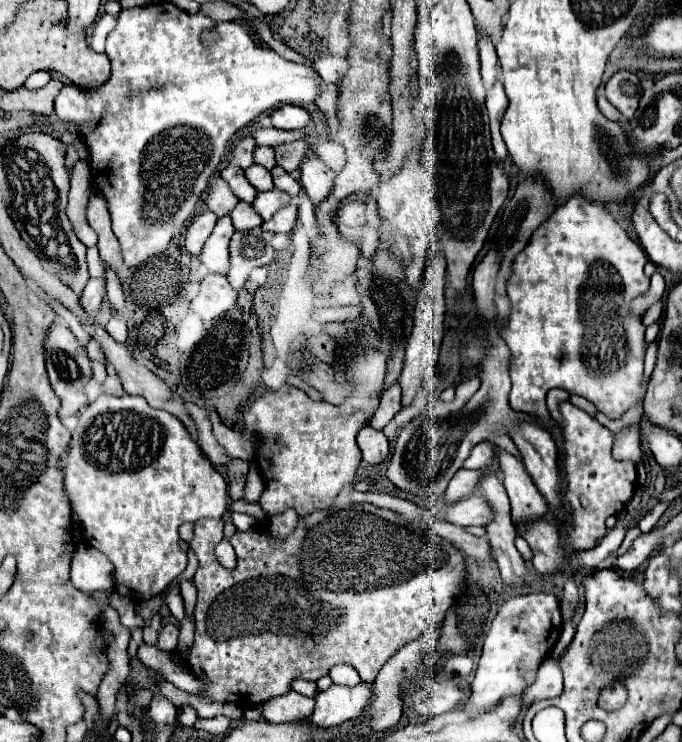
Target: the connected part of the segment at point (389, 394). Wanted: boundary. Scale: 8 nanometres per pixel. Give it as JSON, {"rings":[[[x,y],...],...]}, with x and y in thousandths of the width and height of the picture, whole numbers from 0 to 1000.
{"rings":[[[575,518],[575,520],[560,531],[557,547],[554,547],[548,563],[543,566],[543,574],[545,574],[548,580],[560,580],[560,577],[578,563],[578,558],[587,555],[587,550],[589,550],[587,534],[589,534],[589,531],[587,531],[587,520],[584,520],[584,518]]]}

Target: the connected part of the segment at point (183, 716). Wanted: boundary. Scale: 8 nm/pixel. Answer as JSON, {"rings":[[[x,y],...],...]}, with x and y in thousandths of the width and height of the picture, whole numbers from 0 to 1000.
{"rings":[[[270,951],[270,954],[264,957],[264,962],[261,962],[261,973],[264,973],[267,978],[284,978],[287,968],[290,968],[290,962],[287,962],[287,957],[284,957],[282,951]]]}

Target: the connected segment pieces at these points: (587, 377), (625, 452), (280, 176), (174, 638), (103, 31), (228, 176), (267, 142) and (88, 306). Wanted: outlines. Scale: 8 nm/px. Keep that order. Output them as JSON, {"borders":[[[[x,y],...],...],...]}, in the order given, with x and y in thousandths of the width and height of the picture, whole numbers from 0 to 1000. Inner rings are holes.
{"borders":[[[[850,264],[818,278],[812,288],[792,302],[774,332],[757,345],[745,377],[751,420],[739,442],[739,458],[751,472],[751,553],[806,566],[801,528],[827,520],[833,528],[856,534],[883,558],[903,566],[944,534],[947,439],[941,437],[941,426],[924,418],[927,404],[947,396],[953,388],[953,377],[944,369],[947,353],[947,340],[903,302],[891,283],[883,275],[868,275]]],[[[937,570],[924,571],[912,577],[900,588],[897,612],[906,620],[924,620],[933,628],[941,628],[941,615],[938,615],[938,574]]],[[[413,224],[399,226],[399,240],[402,240],[402,251],[422,259],[425,264],[434,264],[440,259],[440,248]]],[[[243,841],[235,852],[235,860],[232,860],[232,873],[235,876],[243,876],[243,879],[255,879],[258,876],[258,868],[261,868],[261,844],[252,844],[252,841]]],[[[152,19],[141,32],[138,32],[138,46],[135,46],[135,54],[132,54],[132,62],[141,67],[141,70],[152,70],[152,57],[155,57],[155,49],[158,43],[164,40],[172,32],[172,24],[161,22],[161,19]]],[[[337,221],[331,229],[326,229],[326,240],[337,248],[340,259],[343,259],[352,270],[358,270],[358,272],[370,272],[370,270],[372,270],[375,253],[361,243],[355,226]]],[[[381,173],[370,178],[375,194],[387,194],[387,197],[411,197],[419,191],[431,191],[440,189],[446,181],[449,175],[405,175],[405,173]]],[[[129,377],[126,388],[117,396],[117,412],[135,429],[144,423],[150,402],[152,402],[152,380],[150,377]]]]}

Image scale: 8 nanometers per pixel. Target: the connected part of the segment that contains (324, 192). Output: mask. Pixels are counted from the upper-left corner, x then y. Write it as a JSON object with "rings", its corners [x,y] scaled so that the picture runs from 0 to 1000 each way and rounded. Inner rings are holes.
{"rings":[[[457,202],[446,213],[446,221],[440,224],[440,229],[443,229],[440,245],[443,245],[452,267],[457,270],[460,278],[472,275],[490,253],[490,235]]]}

